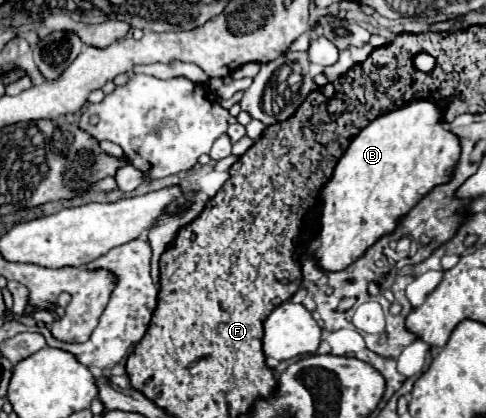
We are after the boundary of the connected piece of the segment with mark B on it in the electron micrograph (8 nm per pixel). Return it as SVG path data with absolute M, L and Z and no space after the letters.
M430 100L408 102L406 106L400 106L398 110L392 110L392 112L388 112L388 114L382 114L382 116L374 118L366 128L360 130L360 134L350 142L350 146L346 148L346 152L344 152L342 158L338 160L330 182L328 182L328 184L324 186L324 190L322 190L322 206L320 206L320 212L308 216L308 222L310 222L310 224L318 224L318 242L320 242L320 246L316 248L314 256L316 256L318 264L320 264L320 268L326 270L326 272L336 272L336 270L344 270L346 266L350 266L350 264L352 264L356 258L360 258L380 236L392 232L392 230L396 228L396 222L398 222L412 206L416 206L416 202L418 202L426 192L430 192L436 184L446 182L446 180L450 178L452 168L456 166L458 158L460 158L460 142L458 142L458 136L448 130L448 126L446 126L446 122L444 122L442 108L440 108L436 102L430 102Z

